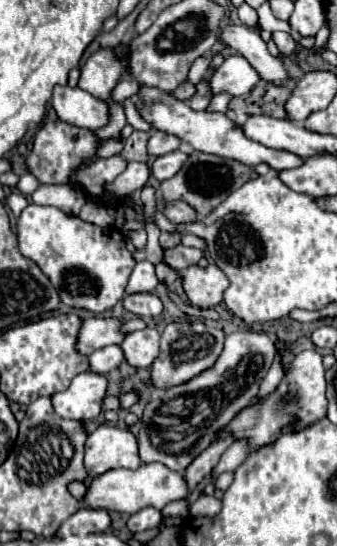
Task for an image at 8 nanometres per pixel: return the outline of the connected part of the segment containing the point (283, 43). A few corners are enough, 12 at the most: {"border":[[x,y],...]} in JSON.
{"border":[[275,31],[273,41],[281,55],[295,51],[289,33]]}

